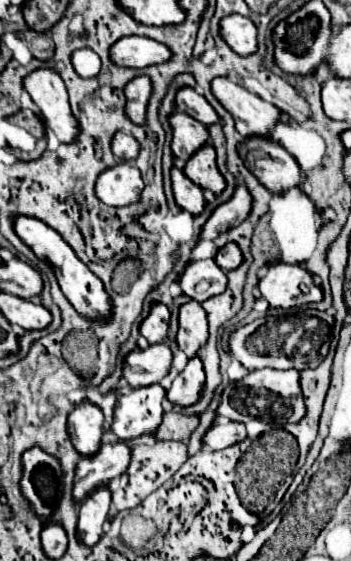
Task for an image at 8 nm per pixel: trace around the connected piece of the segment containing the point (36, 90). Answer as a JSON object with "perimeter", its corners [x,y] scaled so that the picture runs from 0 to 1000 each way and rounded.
{"perimeter":[[[97,123],[63,148],[91,180],[114,191],[131,223],[154,234],[165,251],[205,251],[222,237],[222,219],[199,201],[194,166],[171,134],[148,123]]]}

